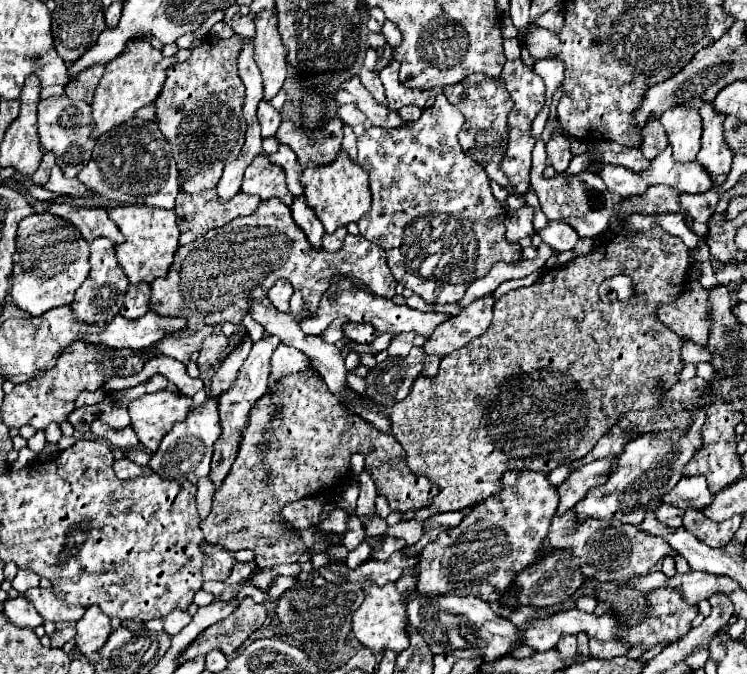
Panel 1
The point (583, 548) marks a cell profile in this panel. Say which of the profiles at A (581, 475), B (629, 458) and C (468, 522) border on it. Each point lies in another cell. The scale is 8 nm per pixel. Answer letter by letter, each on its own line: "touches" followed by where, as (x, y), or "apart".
A: touches (564, 511)
B: touches (602, 518)
C: touches (549, 528)

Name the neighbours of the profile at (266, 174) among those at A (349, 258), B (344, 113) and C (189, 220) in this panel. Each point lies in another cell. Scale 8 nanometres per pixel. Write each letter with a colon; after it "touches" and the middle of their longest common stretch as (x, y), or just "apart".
A: touches (277, 198)
B: apart
C: touches (251, 194)

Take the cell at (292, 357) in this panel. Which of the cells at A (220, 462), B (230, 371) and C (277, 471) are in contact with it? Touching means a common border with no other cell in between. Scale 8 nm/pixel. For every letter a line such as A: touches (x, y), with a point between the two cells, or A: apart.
A: touches (270, 365)
B: apart
C: touches (283, 377)

